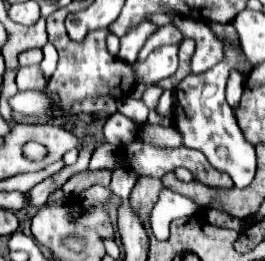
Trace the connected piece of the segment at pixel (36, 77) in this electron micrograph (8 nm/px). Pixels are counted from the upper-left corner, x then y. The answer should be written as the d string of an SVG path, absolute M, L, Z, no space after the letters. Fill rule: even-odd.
M20 67L18 69L18 75L16 75L16 85L20 91L28 91L28 89L34 89L34 91L46 91L46 85L48 85L48 77L42 73L40 67Z

